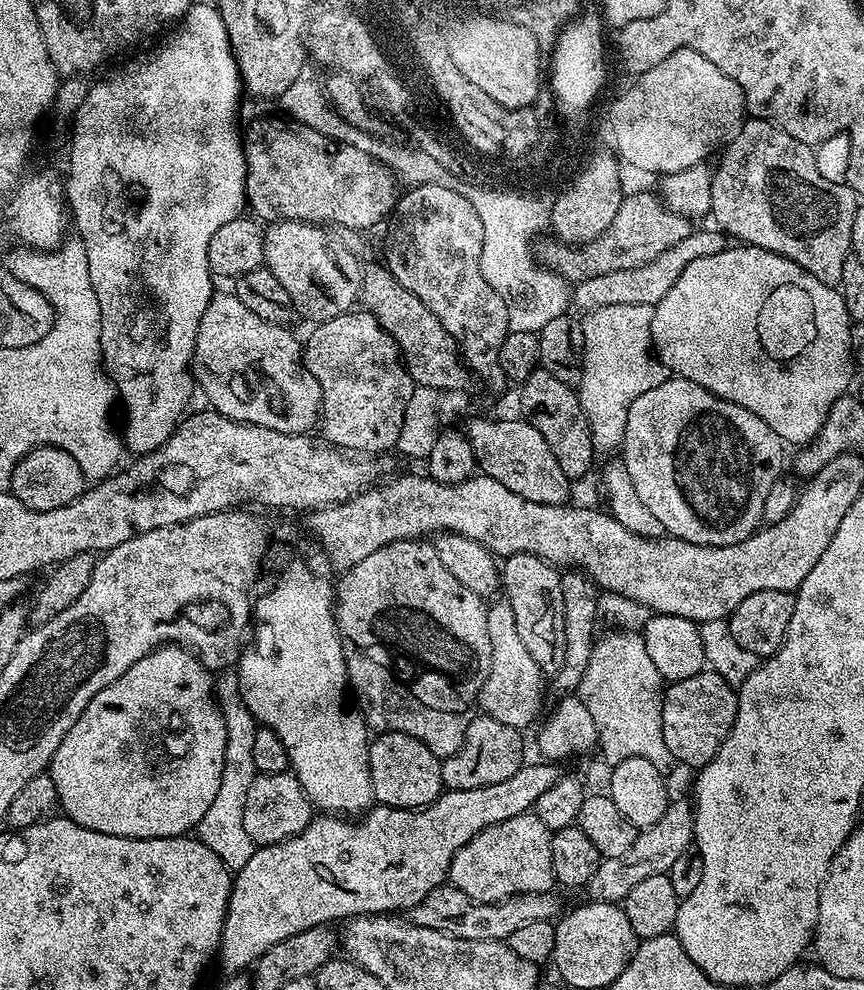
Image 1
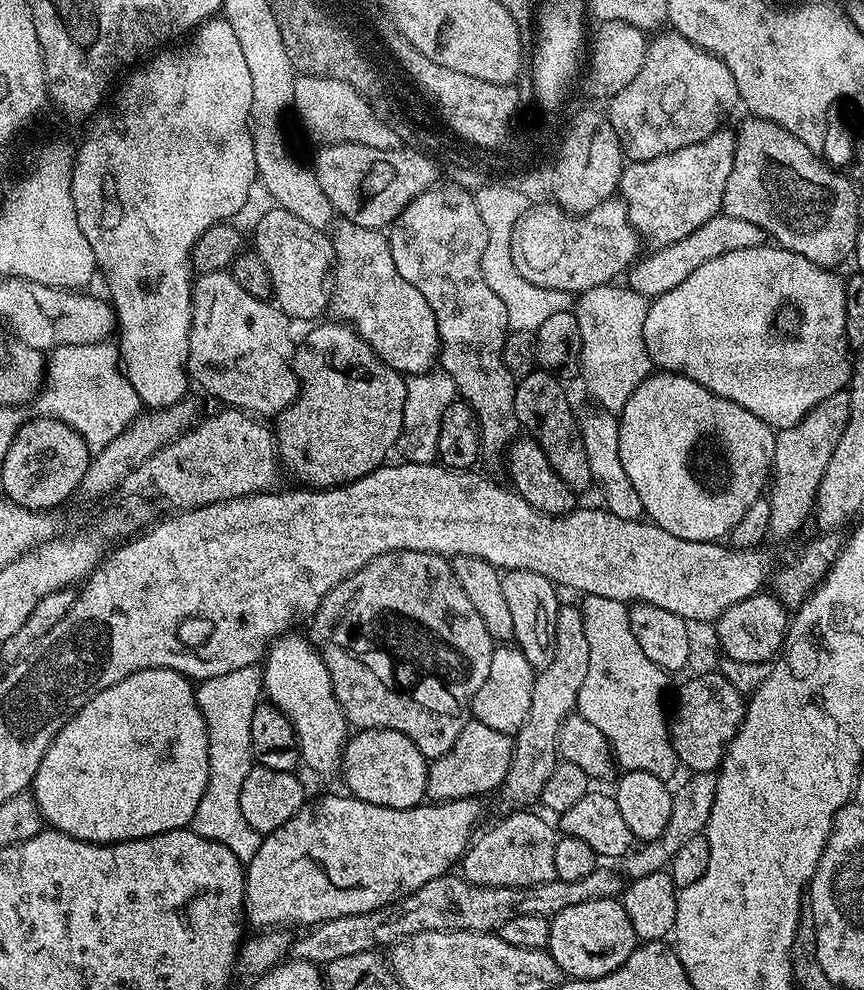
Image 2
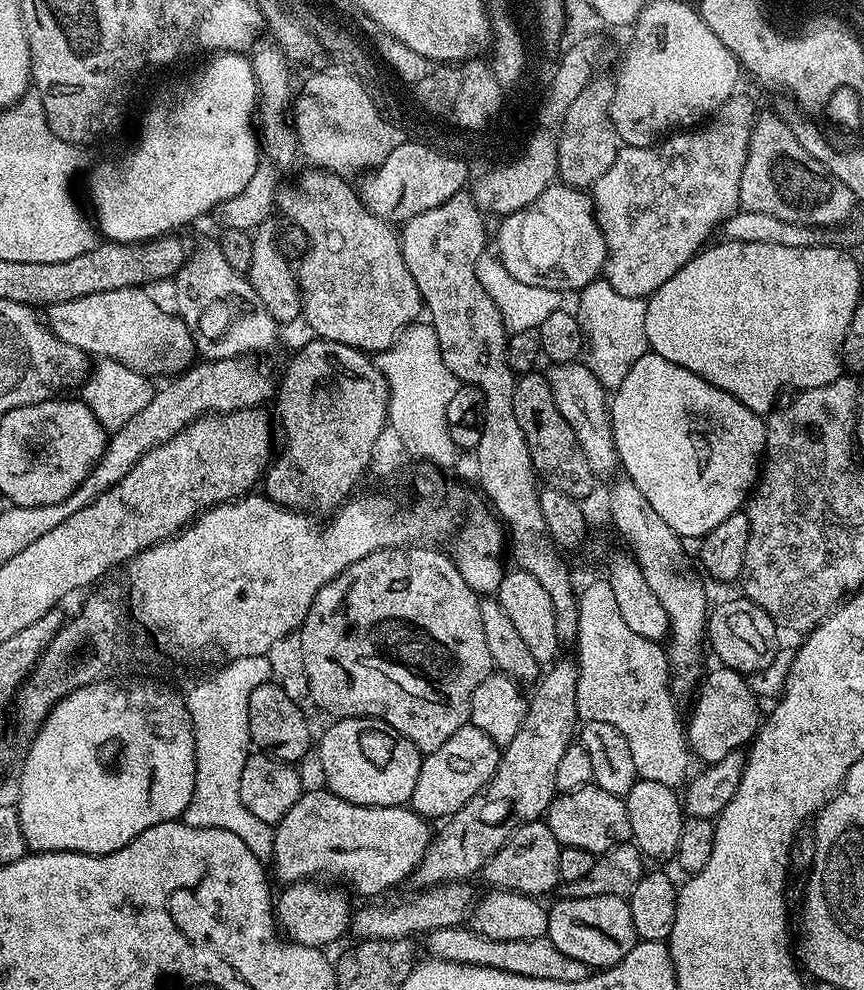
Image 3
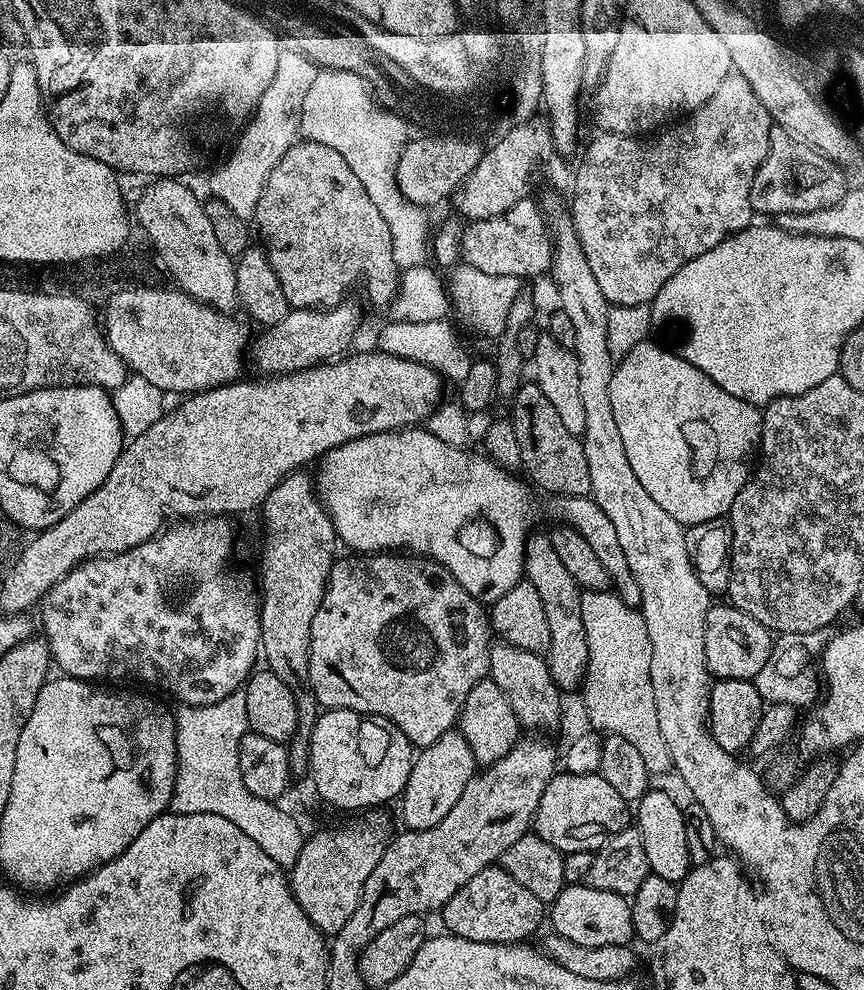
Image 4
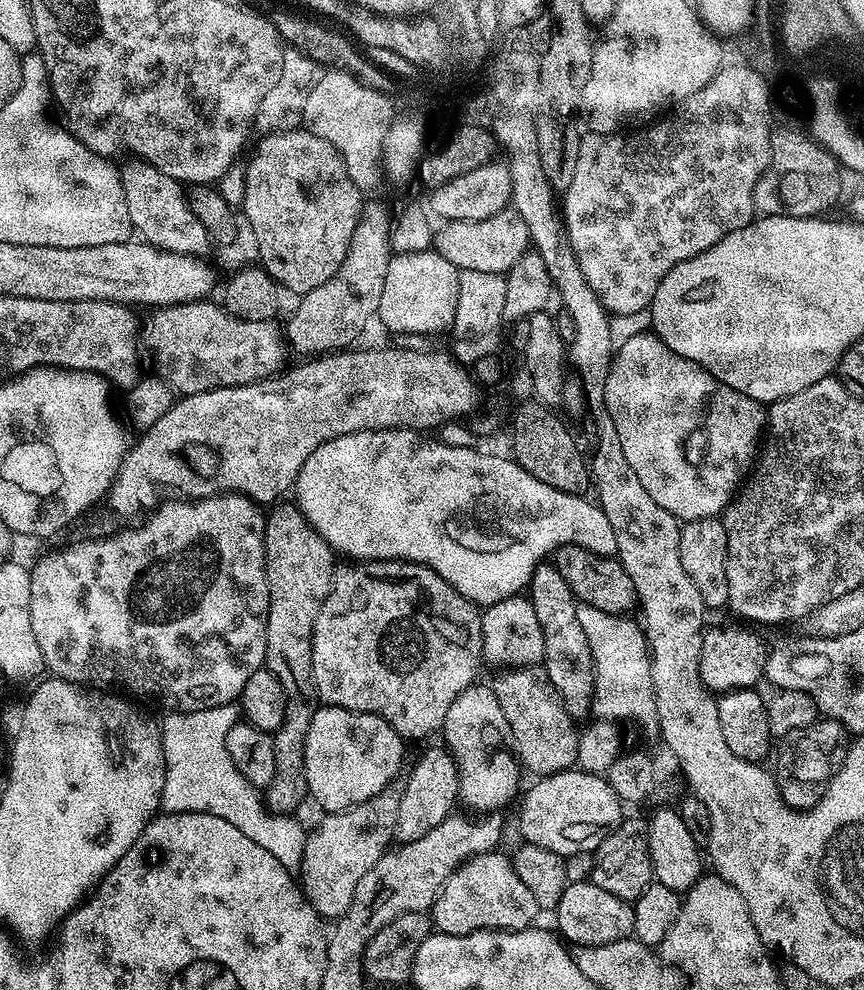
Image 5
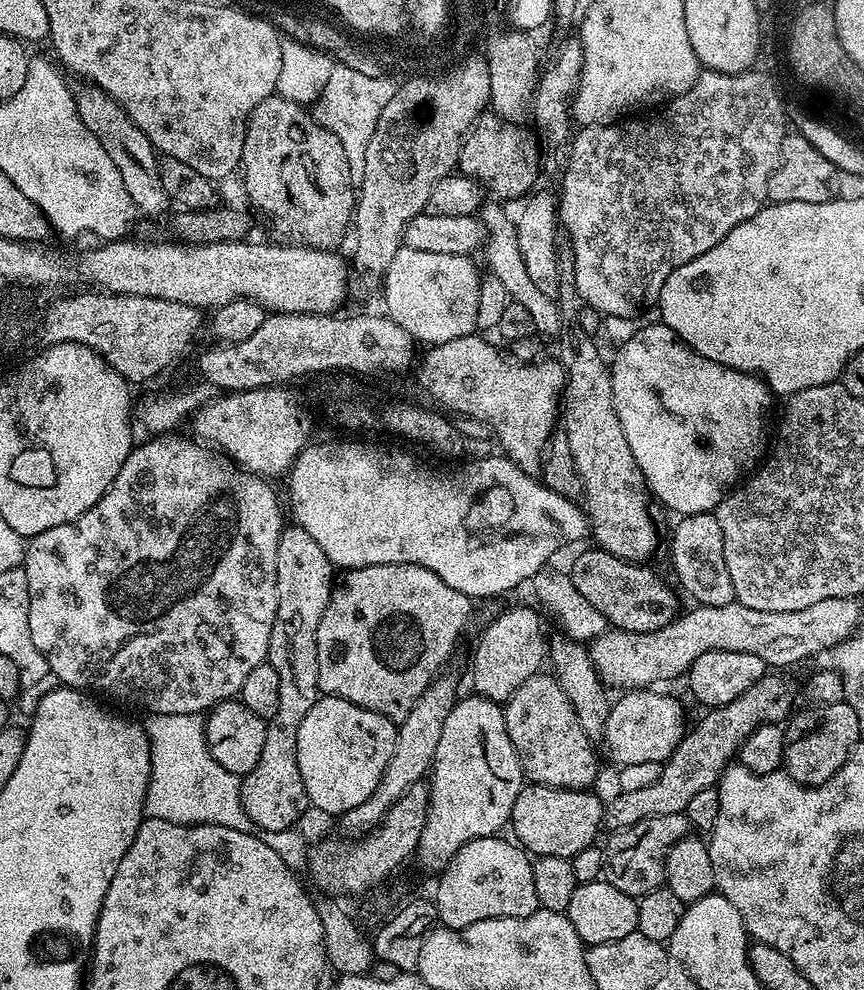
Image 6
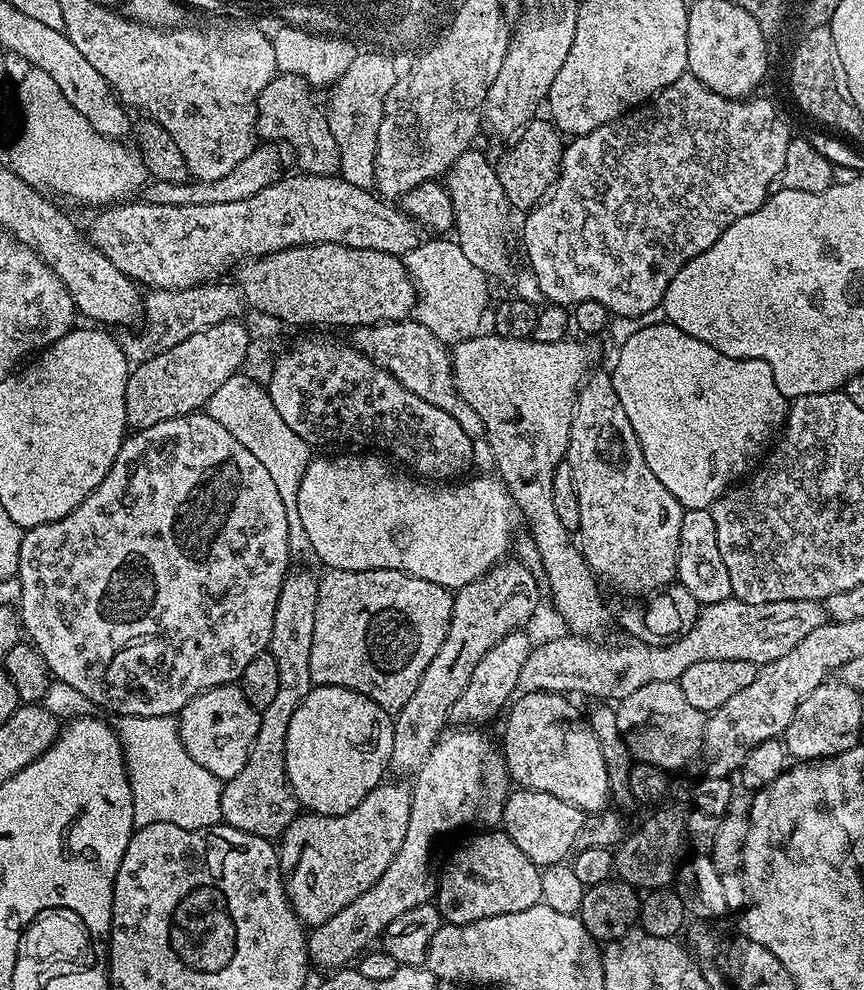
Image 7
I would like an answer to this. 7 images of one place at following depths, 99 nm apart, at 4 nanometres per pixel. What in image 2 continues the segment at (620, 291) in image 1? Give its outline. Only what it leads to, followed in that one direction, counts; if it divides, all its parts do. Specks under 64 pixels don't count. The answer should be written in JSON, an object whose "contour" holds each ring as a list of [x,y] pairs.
{"contour":[[[717,214],[694,234],[686,234],[686,238],[674,242],[665,248],[658,248],[651,251],[648,257],[639,259],[626,273],[627,287],[633,289],[642,296],[655,298],[666,294],[666,290],[674,290],[682,282],[682,278],[690,278],[698,266],[710,262],[710,258],[719,258],[721,254],[730,254],[730,250],[746,250],[747,248],[757,248],[759,244],[765,243],[766,237],[764,232],[754,222],[746,222],[746,218],[734,218]]]}

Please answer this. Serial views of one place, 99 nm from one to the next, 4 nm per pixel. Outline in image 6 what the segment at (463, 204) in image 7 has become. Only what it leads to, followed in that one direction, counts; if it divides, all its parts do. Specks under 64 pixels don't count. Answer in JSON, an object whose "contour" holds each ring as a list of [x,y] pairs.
{"contour":[[[485,203],[482,208],[482,219],[487,236],[482,249],[482,256],[488,259],[487,271],[494,278],[498,278],[498,282],[502,282],[502,286],[506,286],[506,294],[509,300],[526,306],[526,311],[533,316],[534,326],[541,337],[559,337],[562,316],[559,313],[557,301],[553,297],[542,294],[542,290],[538,290],[538,286],[534,286],[534,282],[530,282],[530,273],[526,271],[526,262],[522,258],[522,250],[518,246],[516,220],[513,217],[508,217],[508,212],[504,209],[507,207],[503,203],[495,203]]]}

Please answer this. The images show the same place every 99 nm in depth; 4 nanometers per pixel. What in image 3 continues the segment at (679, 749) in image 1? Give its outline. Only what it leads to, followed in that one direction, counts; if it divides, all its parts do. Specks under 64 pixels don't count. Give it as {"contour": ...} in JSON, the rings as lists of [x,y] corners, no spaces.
{"contour":[[[716,666],[703,680],[704,677],[699,681],[695,693],[697,696],[692,704],[692,717],[686,720],[686,743],[695,759],[697,756],[704,760],[700,762],[710,765],[722,762],[726,754],[741,751],[751,741],[762,723],[762,712],[760,716],[760,708],[756,705],[758,697],[748,685],[745,673]]]}

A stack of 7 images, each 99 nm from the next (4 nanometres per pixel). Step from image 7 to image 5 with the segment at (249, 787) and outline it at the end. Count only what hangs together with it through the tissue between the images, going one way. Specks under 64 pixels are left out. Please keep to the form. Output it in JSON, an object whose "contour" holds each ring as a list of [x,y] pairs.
{"contour":[[[292,502],[284,503],[277,503],[267,513],[264,521],[266,582],[270,590],[264,663],[282,682],[282,690],[286,690],[286,714],[282,718],[282,726],[278,726],[278,730],[274,733],[276,773],[268,783],[262,797],[268,811],[277,814],[292,814],[308,796],[308,783],[304,773],[304,747],[306,746],[306,734],[310,730],[310,722],[318,707],[314,670],[312,669],[312,635],[314,634],[314,622],[318,618],[318,610],[332,585],[334,553],[332,547],[314,530],[314,526],[308,524],[306,517],[300,513],[299,507]]]}

